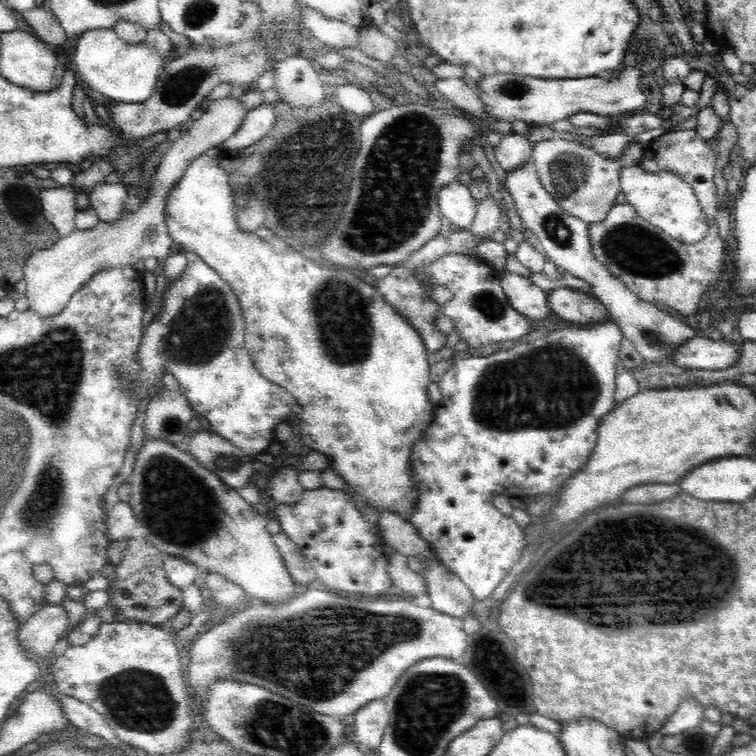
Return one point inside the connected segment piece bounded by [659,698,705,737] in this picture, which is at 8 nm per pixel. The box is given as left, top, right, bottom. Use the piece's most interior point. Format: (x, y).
(689, 713)

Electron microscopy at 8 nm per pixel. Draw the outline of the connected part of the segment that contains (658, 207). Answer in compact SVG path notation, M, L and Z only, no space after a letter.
M640 165L622 168L620 177L621 192L626 195L627 204L650 225L658 227L672 239L693 243L706 238L710 229L708 220L700 207L695 191L682 176L674 172L650 172Z

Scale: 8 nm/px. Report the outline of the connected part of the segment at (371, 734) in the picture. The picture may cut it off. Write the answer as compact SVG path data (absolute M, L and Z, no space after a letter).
M378 699L362 705L354 713L351 729L355 742L366 746L377 754L377 748L389 723L389 712L384 699Z

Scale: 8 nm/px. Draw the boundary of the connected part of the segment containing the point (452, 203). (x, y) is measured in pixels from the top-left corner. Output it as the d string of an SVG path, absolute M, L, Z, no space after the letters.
M458 181L450 182L440 190L438 207L454 229L469 229L477 214L476 199L469 186Z

